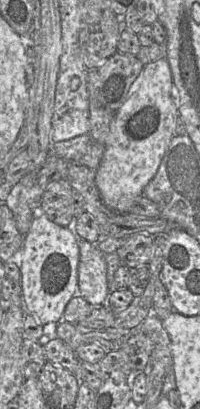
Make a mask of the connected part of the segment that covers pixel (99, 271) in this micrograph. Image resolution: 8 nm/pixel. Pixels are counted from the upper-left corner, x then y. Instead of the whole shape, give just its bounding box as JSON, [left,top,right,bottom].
[78,240,109,308]

